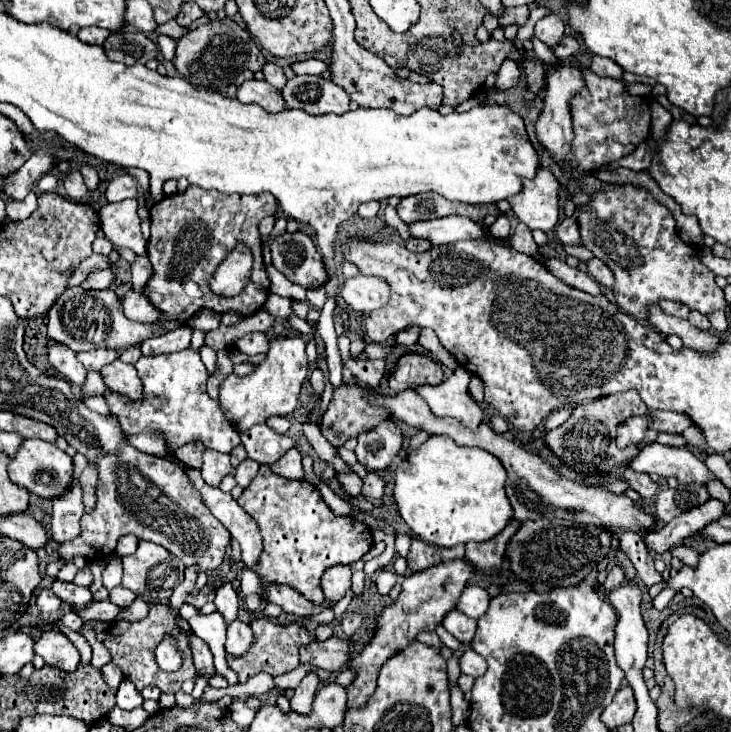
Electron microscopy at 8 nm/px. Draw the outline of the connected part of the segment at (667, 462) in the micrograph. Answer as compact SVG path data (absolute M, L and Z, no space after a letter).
M646 444L640 454L630 460L628 464L634 472L646 472L646 474L658 474L662 478L676 478L680 484L706 484L712 476L712 472L706 468L704 462L700 462L692 452L684 448L672 448L662 444Z

